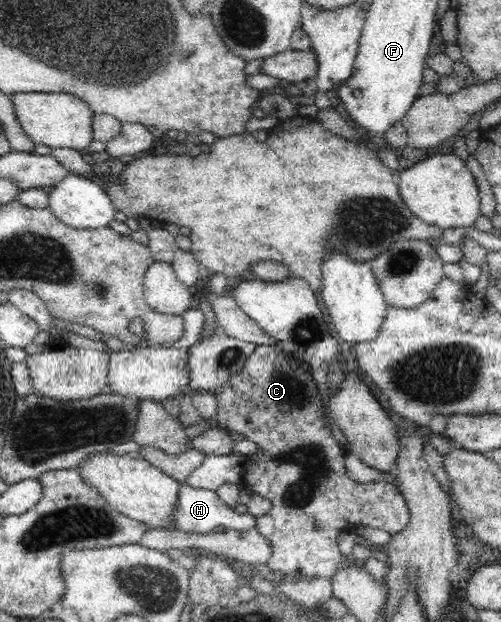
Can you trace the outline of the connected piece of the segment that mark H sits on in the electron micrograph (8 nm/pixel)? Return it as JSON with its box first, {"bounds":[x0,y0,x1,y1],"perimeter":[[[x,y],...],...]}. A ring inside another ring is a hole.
{"bounds":[174,484,256,534],"perimeter":[[[189,484],[179,487],[178,506],[174,510],[174,528],[190,533],[209,534],[218,526],[223,529],[246,531],[256,528],[256,518],[239,514],[210,490]]]}

